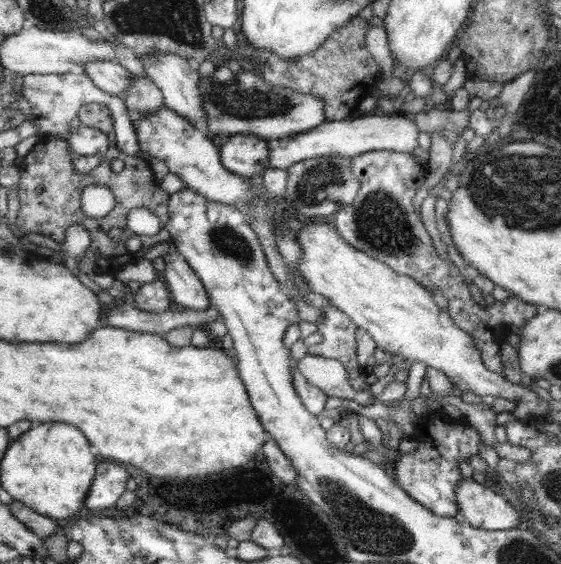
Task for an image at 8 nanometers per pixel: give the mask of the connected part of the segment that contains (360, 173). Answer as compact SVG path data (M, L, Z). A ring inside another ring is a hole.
M375 150L351 157L351 174L357 178L360 188L351 203L339 207L332 214L331 225L347 244L355 247L355 250L364 252L370 258L386 264L393 272L410 276L426 289L439 290L443 294L443 298L447 300L449 318L459 329L467 332L467 335L471 335L471 342L475 343L475 347L479 349L479 355L481 355L481 361L485 368L495 373L503 373L503 366L499 360L499 346L502 344L502 340L512 339L509 326L521 328L531 316L535 316L535 305L523 302L513 293L509 293L504 300L494 300L491 305L486 305L483 308L469 295L467 285L463 282L463 276L457 267L449 260L439 258L439 254L433 247L431 236L427 234L419 213L415 212L411 203L411 198L415 196L415 192L419 190L419 186L423 184L425 176L427 176L427 169L425 163L415 162L413 155L405 152Z

